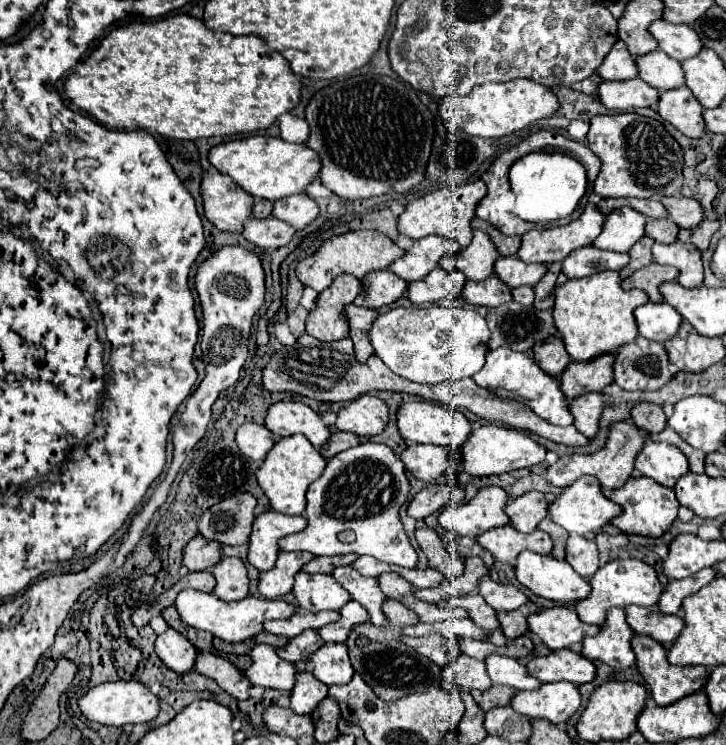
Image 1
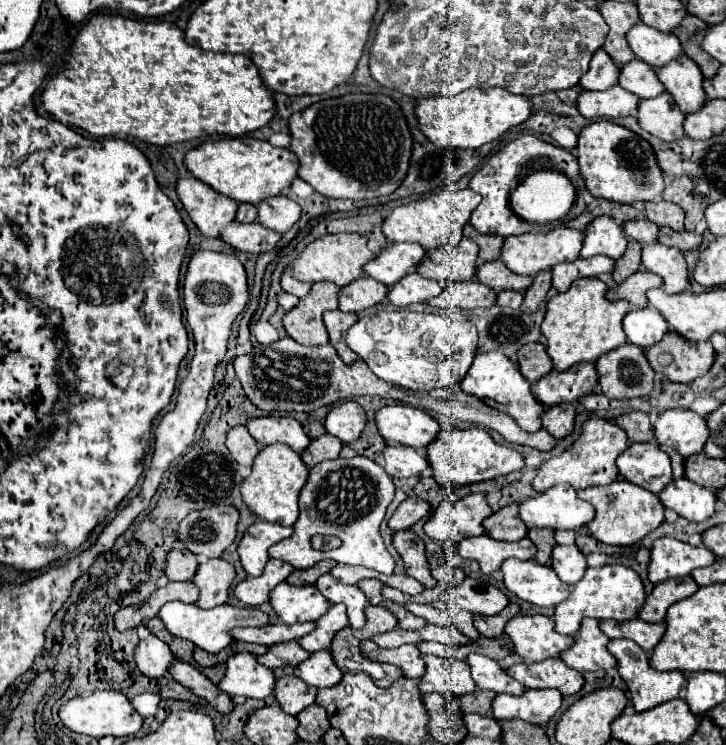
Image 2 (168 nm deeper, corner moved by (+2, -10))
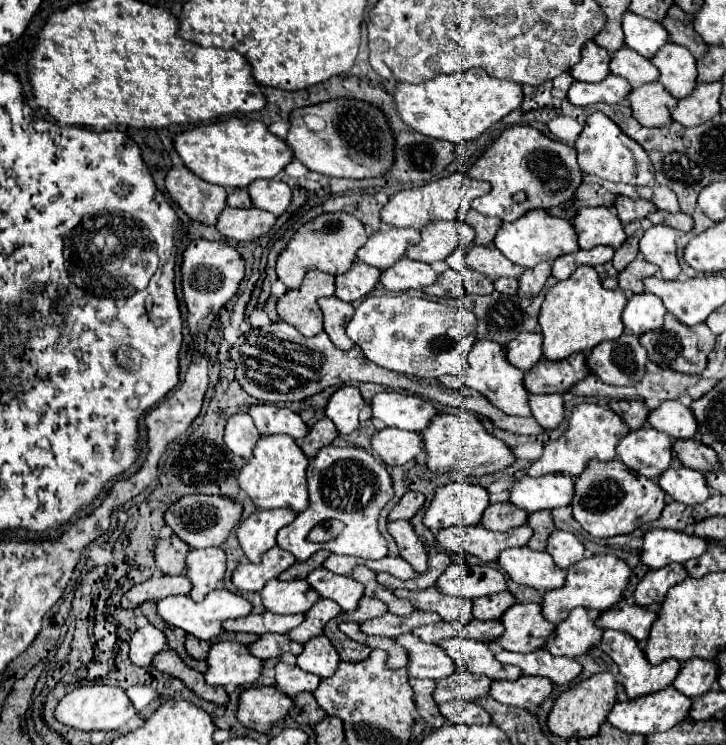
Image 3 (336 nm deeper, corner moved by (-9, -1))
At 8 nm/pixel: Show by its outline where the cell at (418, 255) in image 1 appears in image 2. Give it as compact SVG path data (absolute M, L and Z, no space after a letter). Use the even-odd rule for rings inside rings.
M417 243L385 245L369 263L365 263L365 273L391 287L407 273L413 273L423 257L425 249Z

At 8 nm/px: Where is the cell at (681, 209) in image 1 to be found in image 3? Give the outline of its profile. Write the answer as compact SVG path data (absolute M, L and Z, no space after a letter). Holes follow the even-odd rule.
M642 186L642 188L636 188L636 190L644 200L652 202L656 208L666 210L666 212L680 212L678 198L672 190L668 190L664 186Z

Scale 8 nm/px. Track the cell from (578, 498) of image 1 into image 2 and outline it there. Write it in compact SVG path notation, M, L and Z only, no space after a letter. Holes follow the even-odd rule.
M561 483L521 501L519 517L527 527L579 529L595 517L595 509L581 501L571 485Z

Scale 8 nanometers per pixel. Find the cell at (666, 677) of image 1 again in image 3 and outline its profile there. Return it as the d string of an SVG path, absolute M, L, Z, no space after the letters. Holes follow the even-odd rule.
M604 630L604 638L602 638L602 644L600 648L618 664L620 668L620 674L624 676L624 690L630 698L640 698L640 696L646 696L646 694L652 694L652 692L658 692L658 690L664 690L666 686L670 686L678 672L680 672L680 662L676 662L674 658L670 660L664 660L662 664L658 666L652 666L648 662L648 658L644 656L642 648L638 646L636 638L632 638L630 634L624 634L624 632L616 632L616 630Z

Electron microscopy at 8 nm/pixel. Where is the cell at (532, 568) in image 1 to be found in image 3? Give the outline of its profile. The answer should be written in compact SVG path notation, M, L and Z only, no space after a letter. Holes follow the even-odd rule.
M528 546L502 550L498 564L514 582L540 592L562 588L566 582L566 572L556 566L548 552L534 552Z

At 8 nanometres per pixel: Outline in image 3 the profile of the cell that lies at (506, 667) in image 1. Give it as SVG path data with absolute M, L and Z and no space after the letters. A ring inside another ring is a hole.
M448 638L440 642L440 646L446 650L446 654L452 656L458 670L482 674L492 680L518 680L522 676L520 668L500 664L488 644L468 638Z

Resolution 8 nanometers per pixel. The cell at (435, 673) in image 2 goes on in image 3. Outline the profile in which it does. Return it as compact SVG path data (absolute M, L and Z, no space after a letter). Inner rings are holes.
M404 634L404 636L396 638L396 642L400 646L404 646L410 654L410 664L408 664L410 678L442 680L458 670L452 664L452 658L436 644L428 644L412 634Z

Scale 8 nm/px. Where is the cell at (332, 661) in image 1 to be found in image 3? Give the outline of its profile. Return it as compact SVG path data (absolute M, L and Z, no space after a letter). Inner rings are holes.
M316 636L304 644L304 652L298 656L298 666L304 672L316 674L318 678L330 678L340 664L340 656L332 642L324 636Z

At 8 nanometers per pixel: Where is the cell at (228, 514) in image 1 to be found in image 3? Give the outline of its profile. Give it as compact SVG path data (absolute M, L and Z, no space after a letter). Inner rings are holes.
M184 496L176 504L172 504L164 516L166 524L176 532L178 538L182 538L190 548L210 548L220 546L232 528L240 522L242 506L224 496Z

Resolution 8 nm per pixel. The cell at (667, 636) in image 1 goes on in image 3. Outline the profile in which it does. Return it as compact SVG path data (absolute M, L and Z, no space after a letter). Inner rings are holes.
M620 602L620 606L614 606L612 610L602 612L596 622L604 630L612 628L612 630L628 632L640 644L644 644L648 640L648 632L652 628L652 624L656 622L656 618L658 618L658 614L650 608L640 608L636 604Z

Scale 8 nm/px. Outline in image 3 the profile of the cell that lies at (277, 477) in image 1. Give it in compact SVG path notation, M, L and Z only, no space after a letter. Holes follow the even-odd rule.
M262 436L254 448L252 460L246 462L244 470L240 470L238 484L252 498L256 508L290 508L296 514L308 508L308 492L306 492L306 470L310 458L300 450L294 438L288 436Z

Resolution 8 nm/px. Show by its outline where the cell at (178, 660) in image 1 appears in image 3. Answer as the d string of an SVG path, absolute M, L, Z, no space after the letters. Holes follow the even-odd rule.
M148 624L144 628L138 628L132 634L132 640L130 640L130 660L136 666L152 670L152 658L156 654L160 654L166 646L168 646L168 642L166 642L164 632L160 632L156 626Z

